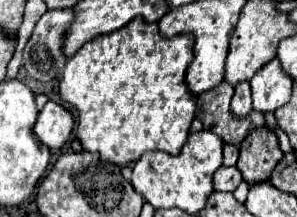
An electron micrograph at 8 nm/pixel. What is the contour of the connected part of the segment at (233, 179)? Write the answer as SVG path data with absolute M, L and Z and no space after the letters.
M220 166L214 174L214 190L218 192L234 192L242 182L242 174L238 168Z

